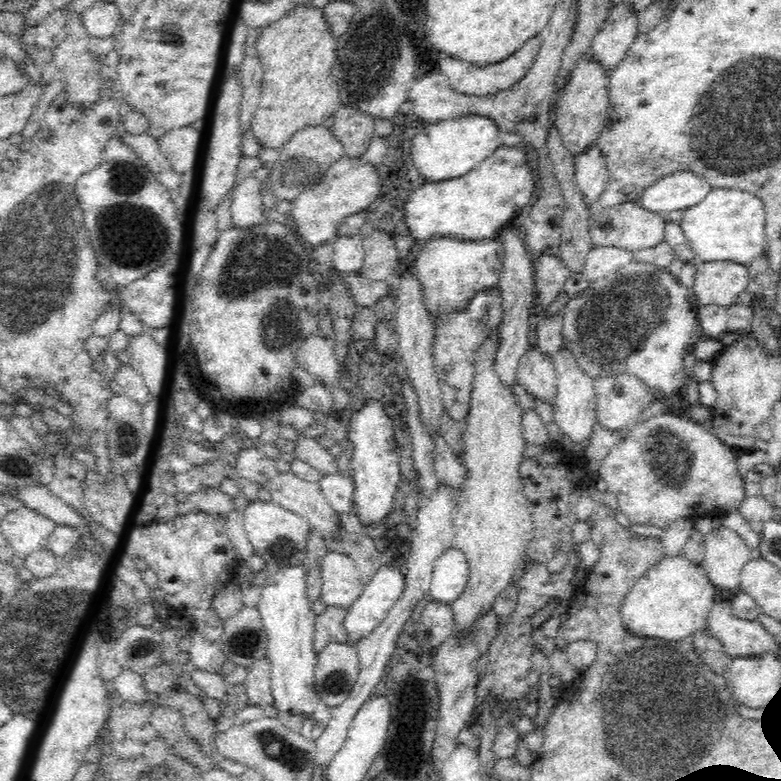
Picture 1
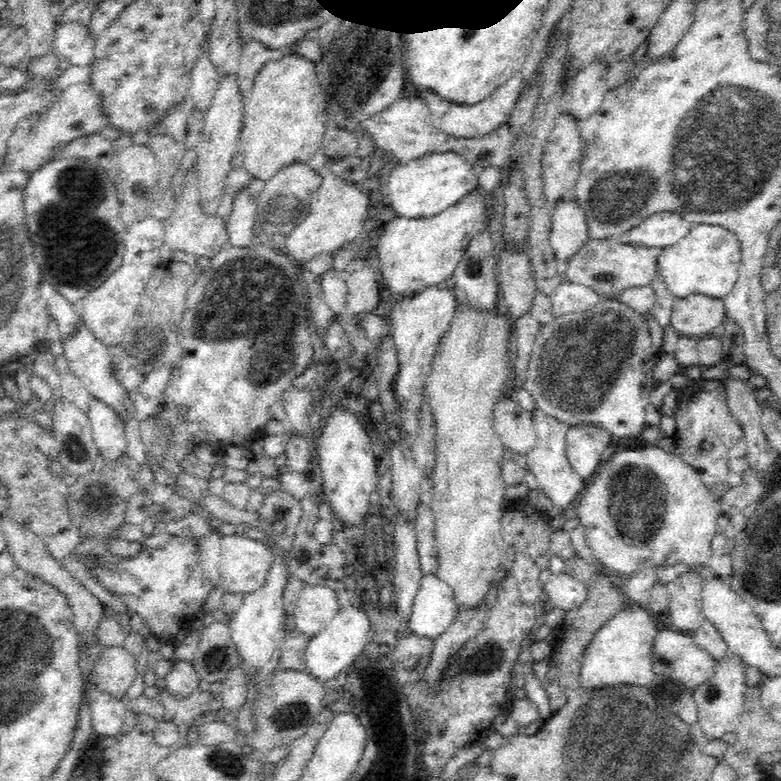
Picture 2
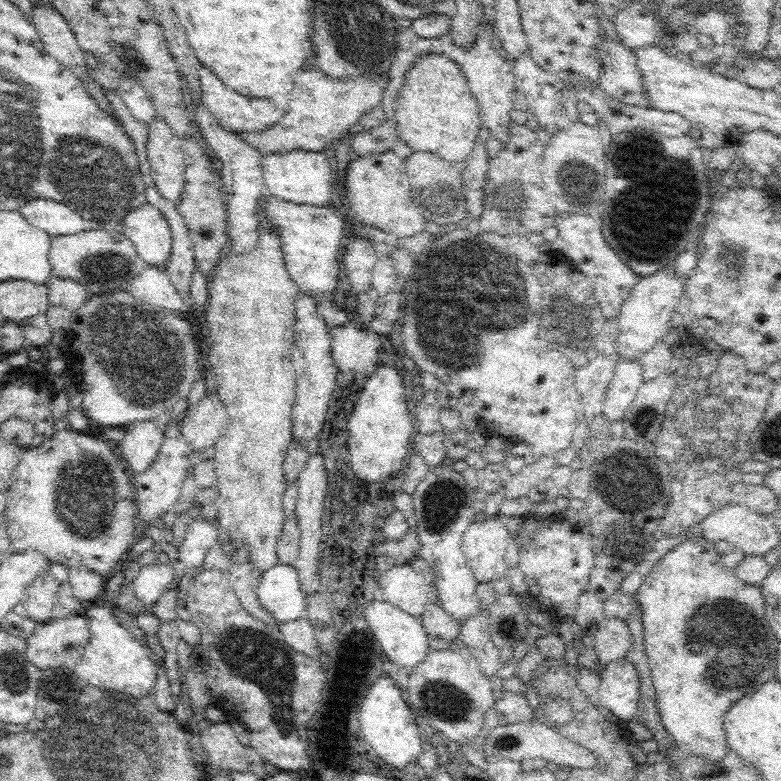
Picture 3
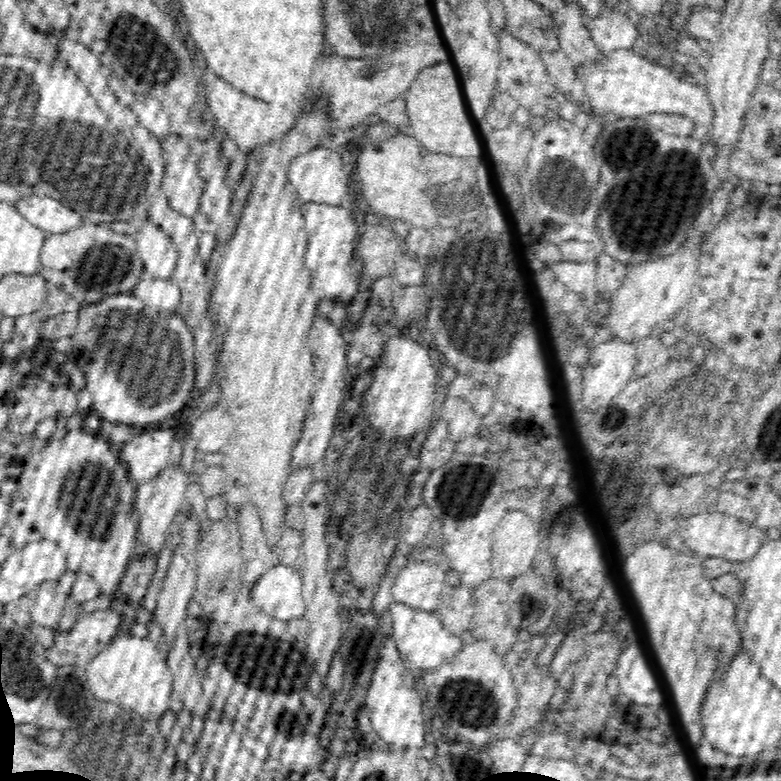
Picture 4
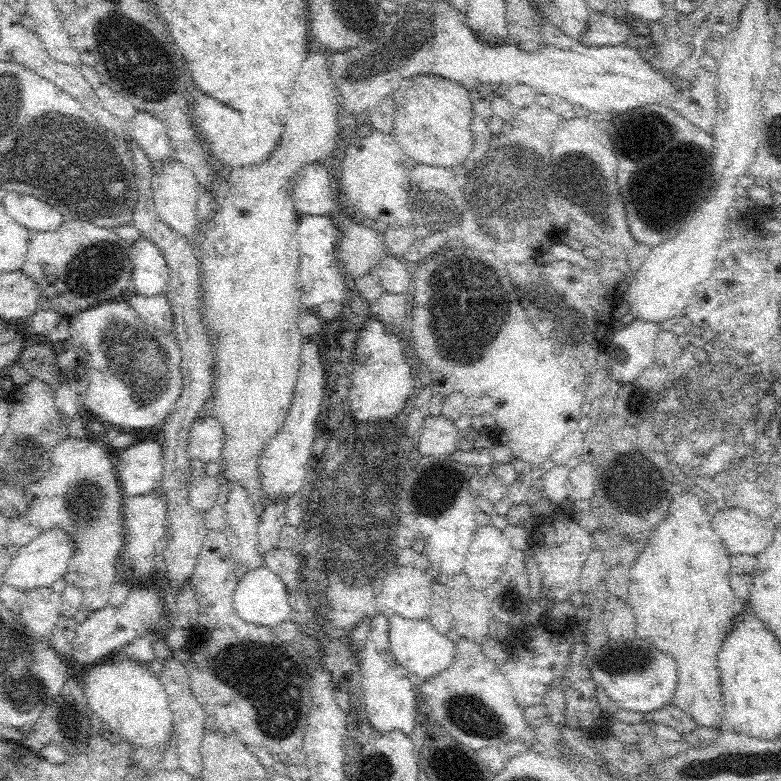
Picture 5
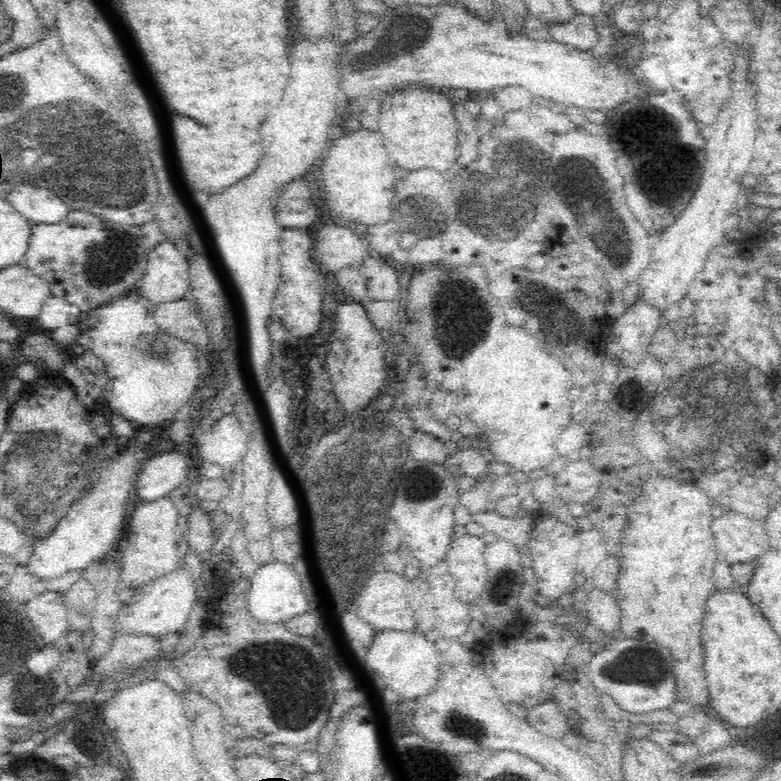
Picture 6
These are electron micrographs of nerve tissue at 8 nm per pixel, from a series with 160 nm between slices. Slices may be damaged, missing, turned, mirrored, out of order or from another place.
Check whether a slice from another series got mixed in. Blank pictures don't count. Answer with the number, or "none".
none

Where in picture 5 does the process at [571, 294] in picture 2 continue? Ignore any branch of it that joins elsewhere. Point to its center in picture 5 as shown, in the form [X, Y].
[156, 313]

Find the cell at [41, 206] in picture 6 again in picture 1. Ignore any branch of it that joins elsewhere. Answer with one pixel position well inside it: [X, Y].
[682, 190]

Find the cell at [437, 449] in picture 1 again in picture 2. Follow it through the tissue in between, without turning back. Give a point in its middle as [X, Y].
[424, 531]

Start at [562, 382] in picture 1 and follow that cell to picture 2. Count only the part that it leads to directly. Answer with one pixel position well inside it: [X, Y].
[547, 462]

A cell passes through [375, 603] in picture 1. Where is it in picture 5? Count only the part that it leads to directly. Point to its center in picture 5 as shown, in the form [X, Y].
[415, 645]

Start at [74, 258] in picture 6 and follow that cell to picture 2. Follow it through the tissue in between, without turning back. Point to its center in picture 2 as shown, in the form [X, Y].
[608, 266]

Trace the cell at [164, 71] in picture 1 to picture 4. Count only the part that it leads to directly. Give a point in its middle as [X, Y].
[529, 24]

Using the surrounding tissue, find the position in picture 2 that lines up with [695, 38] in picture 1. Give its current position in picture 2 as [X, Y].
[674, 74]

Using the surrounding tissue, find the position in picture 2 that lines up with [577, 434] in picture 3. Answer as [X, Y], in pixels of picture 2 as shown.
[145, 452]

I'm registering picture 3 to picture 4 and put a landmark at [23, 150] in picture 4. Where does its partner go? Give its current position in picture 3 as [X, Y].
[17, 152]

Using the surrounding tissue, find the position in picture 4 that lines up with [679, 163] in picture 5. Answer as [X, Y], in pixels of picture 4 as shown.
[669, 166]

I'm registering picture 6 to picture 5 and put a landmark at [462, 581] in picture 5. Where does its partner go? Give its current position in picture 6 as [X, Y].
[446, 587]

